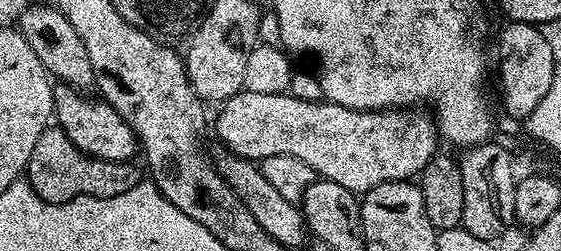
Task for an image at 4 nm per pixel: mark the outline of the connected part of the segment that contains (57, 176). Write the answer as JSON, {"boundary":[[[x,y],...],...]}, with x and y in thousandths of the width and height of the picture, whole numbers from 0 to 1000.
{"boundary":[[[91,498],[73,534],[66,558],[64,586],[59,590],[57,618],[48,641],[45,717],[53,733],[62,765],[84,809],[116,809],[127,793],[141,789],[144,777],[162,777],[168,789],[198,793],[212,781],[219,765],[241,745],[255,717],[253,665],[242,657],[239,641],[201,645],[180,641],[176,629],[160,629],[143,606],[134,574],[116,538],[111,506]]]}

